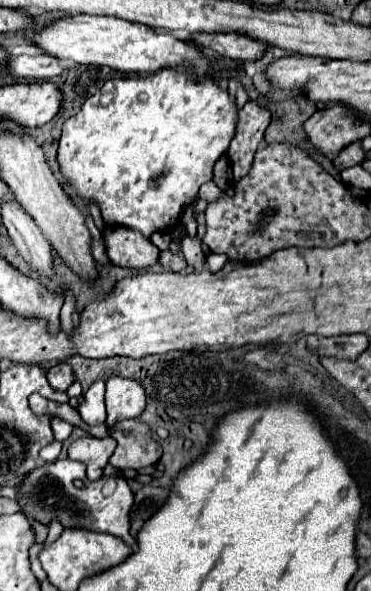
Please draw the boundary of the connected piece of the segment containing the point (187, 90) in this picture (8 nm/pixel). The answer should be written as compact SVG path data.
M161 69L157 73L151 73L147 77L119 77L119 79L109 79L85 105L81 107L81 113L73 115L65 125L63 125L63 137L59 141L59 165L61 173L71 181L73 189L77 191L79 197L85 201L95 201L101 207L105 223L117 223L125 225L129 229L141 231L145 237L151 237L155 231L169 231L173 225L179 221L183 215L185 207L191 203L191 199L199 193L199 187L213 177L213 163L229 149L229 143L235 135L237 129L237 105L235 99L231 99L229 91L223 89L213 77L195 77L187 71L181 69Z

